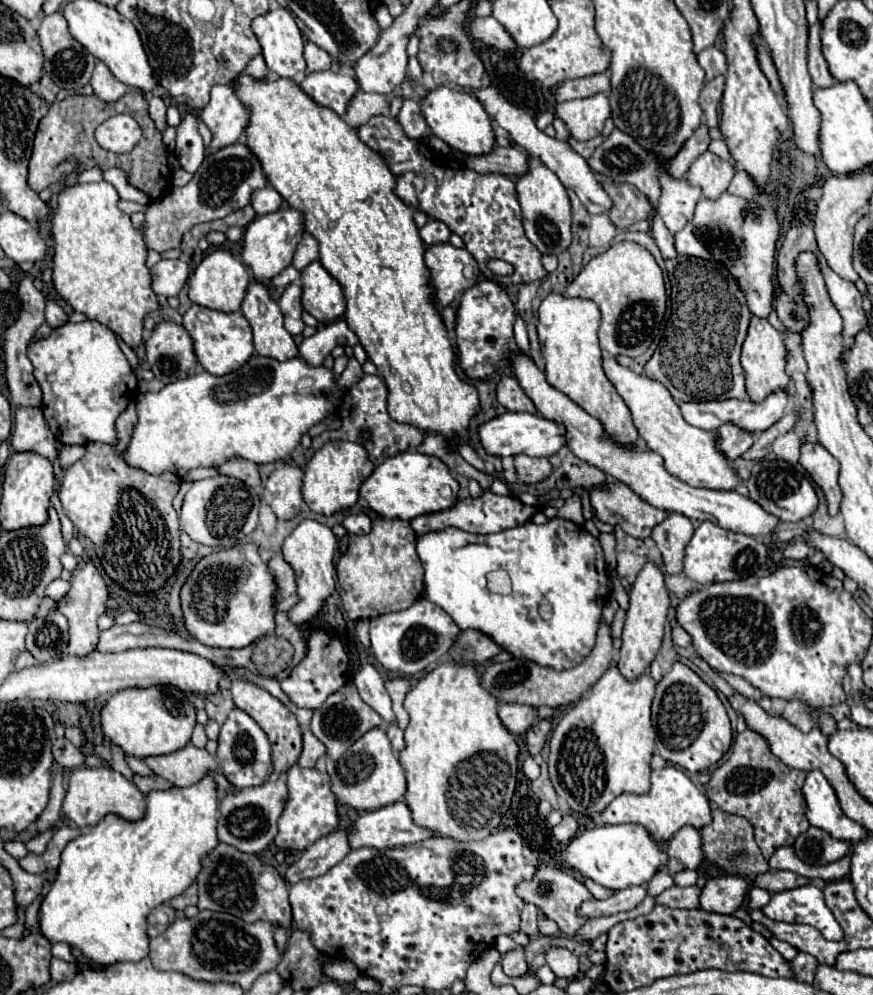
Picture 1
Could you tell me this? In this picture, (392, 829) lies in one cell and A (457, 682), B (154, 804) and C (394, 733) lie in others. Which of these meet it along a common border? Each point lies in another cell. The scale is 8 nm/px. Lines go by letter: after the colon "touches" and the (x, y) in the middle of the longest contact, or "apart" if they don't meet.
A: touches (414, 821)
B: apart
C: apart

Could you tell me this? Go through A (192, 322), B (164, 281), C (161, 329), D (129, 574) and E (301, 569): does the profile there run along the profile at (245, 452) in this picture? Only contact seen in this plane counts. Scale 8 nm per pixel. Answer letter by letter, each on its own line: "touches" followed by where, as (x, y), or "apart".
A: touches (231, 371)
B: apart
C: touches (178, 379)
D: touches (139, 467)
E: apart

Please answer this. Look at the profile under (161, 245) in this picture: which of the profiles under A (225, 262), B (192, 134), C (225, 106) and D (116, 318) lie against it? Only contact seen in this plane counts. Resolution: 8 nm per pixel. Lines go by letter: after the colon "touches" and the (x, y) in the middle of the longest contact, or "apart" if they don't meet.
A: apart
B: touches (200, 164)
C: touches (227, 145)
D: touches (144, 240)

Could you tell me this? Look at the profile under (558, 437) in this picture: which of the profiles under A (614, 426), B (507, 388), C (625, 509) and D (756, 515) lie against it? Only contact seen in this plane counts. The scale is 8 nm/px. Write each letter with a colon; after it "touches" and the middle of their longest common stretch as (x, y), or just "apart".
A: apart
B: touches (523, 411)
C: apart
D: touches (560, 423)

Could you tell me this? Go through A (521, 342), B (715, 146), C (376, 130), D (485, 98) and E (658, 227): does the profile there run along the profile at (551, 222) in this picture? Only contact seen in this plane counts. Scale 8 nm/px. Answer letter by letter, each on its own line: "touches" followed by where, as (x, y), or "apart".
A: apart
B: apart
C: touches (521, 220)
D: touches (549, 168)
E: apart

